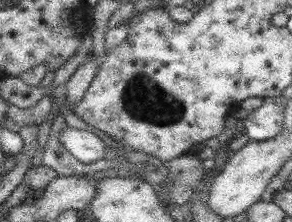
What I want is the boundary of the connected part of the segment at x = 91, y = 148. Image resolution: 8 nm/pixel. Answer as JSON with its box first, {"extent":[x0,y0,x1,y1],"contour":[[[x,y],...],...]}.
{"extent":[59,127,106,165],"contour":[[[66,127],[59,132],[59,142],[72,157],[84,165],[102,164],[106,146],[97,135],[83,129]]]}

